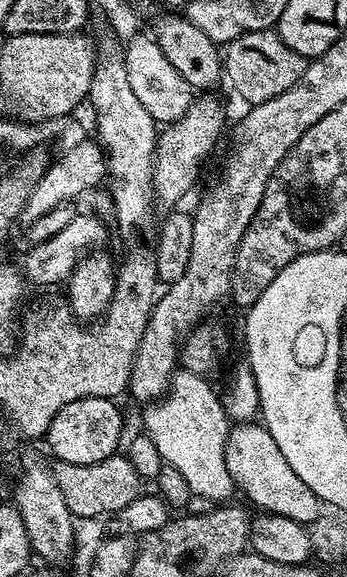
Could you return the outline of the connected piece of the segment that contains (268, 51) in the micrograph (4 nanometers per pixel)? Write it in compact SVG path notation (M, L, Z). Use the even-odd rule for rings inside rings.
M276 29L247 32L235 40L224 43L223 46L224 77L227 82L229 78L234 92L249 106L258 106L267 100L275 100L275 96L280 96L282 92L287 92L287 88L291 88L291 84L295 84L295 80L299 80L299 76L303 76L306 65L306 58L299 52L295 52L295 48L287 48L287 44L283 44L283 40L277 34Z

